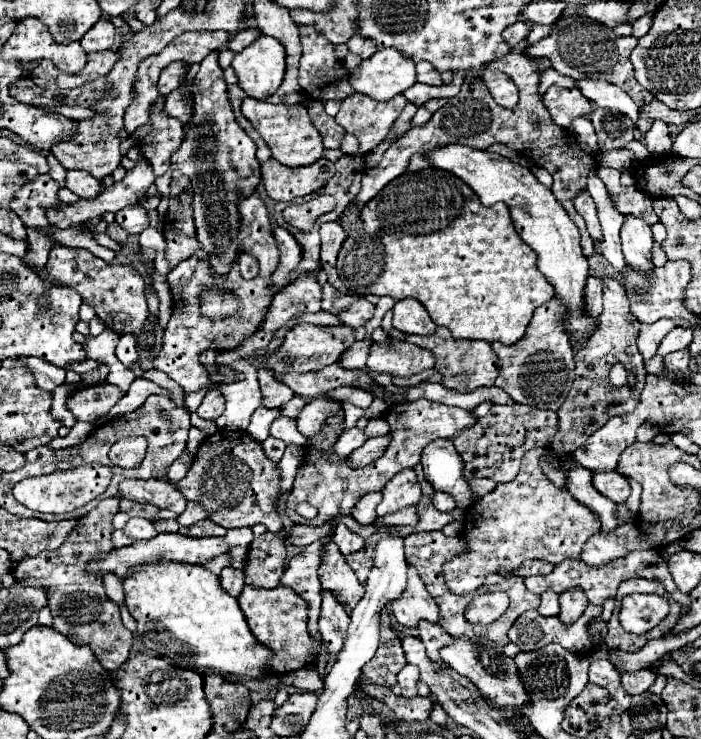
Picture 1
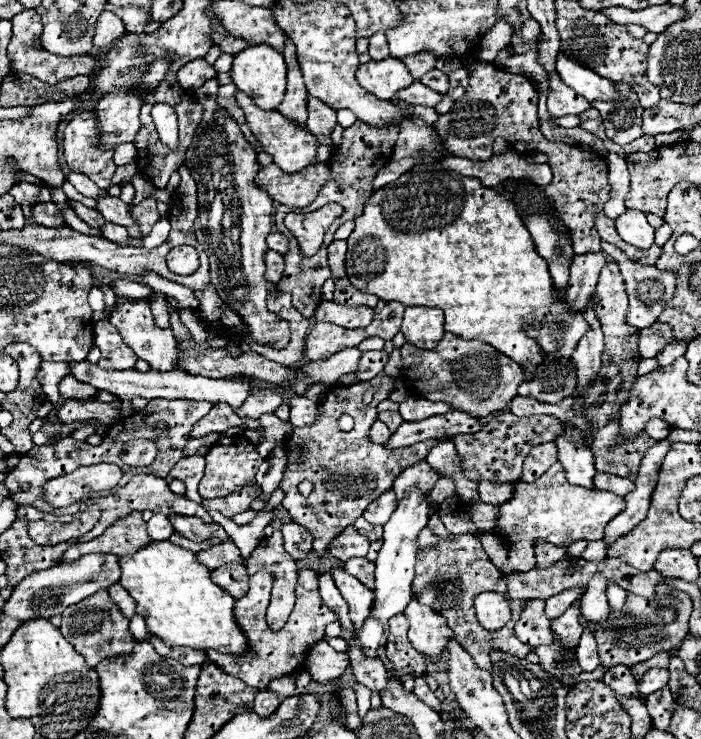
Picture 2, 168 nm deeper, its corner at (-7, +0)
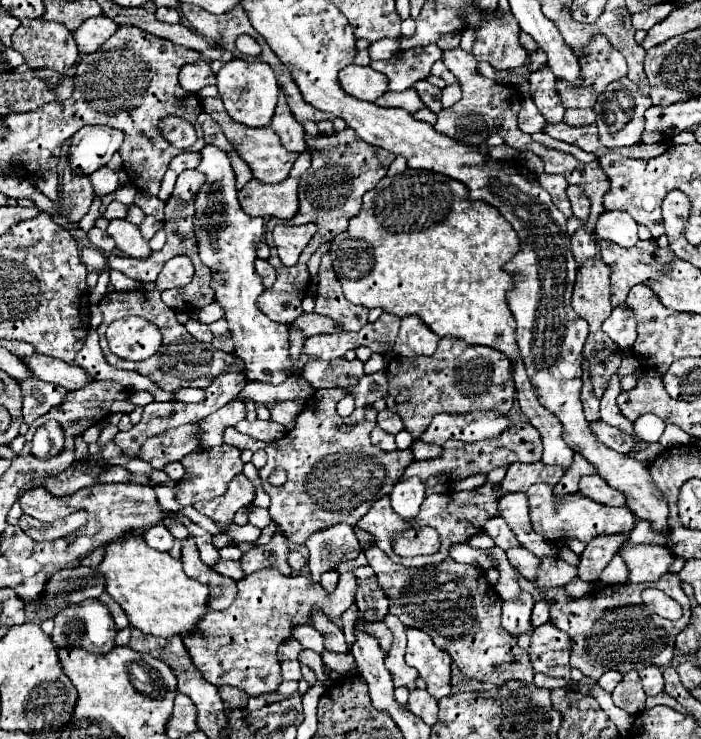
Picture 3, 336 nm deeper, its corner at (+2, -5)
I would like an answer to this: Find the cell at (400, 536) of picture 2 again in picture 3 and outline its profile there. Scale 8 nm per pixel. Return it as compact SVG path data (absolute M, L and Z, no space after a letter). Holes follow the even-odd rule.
M418 477L402 479L394 485L390 493L392 509L408 523L416 523L416 515L424 501L424 485Z

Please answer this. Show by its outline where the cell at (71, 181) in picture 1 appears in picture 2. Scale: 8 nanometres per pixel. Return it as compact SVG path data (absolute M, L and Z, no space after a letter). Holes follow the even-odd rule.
M105 196L105 198L97 200L97 206L99 206L99 212L103 214L103 218L105 218L107 222L125 226L131 238L143 238L137 222L135 222L135 218L133 218L131 212L129 212L129 206L127 206L121 198Z

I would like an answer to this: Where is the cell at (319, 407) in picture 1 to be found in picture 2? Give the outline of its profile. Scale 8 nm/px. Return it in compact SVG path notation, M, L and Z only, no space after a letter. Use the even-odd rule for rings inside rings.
M293 396L289 400L289 422L293 426L309 426L317 418L317 404L307 396Z

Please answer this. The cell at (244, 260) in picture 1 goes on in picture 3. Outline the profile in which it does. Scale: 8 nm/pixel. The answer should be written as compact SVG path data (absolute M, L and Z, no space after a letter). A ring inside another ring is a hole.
M258 259L256 261L256 273L262 277L264 287L272 287L274 285L274 281L276 281L276 269L268 261Z

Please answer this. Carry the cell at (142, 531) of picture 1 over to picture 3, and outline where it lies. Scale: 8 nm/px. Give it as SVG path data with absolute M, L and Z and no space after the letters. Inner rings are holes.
M162 523L146 529L144 531L144 541L146 541L148 547L158 549L158 551L170 551L172 545L174 545L174 537L168 533L168 529Z

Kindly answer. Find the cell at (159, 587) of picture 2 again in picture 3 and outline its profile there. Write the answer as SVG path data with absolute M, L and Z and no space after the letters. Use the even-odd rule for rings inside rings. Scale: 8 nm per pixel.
M128 537L116 539L106 547L106 557L98 569L106 579L108 595L124 609L132 627L154 637L200 633L198 619L210 611L210 589L188 577L180 559L150 549L142 537Z

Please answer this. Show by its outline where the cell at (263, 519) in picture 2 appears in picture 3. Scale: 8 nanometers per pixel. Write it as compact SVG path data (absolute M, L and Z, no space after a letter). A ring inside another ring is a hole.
M252 509L252 513L248 515L248 523L252 523L254 527L258 527L258 529L264 529L264 527L268 527L270 525L270 515L268 515L268 511L266 509Z

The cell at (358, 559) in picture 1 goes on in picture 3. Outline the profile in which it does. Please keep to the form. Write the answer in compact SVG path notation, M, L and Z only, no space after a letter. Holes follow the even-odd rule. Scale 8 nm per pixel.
M370 565L354 569L356 575L356 607L368 621L382 621L388 613L388 597L384 597L384 591L380 589L380 583L376 581L376 573L372 573Z

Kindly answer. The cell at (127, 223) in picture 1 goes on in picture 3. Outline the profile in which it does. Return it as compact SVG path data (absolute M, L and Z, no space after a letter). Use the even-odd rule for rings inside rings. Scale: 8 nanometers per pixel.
M146 215L144 217L144 221L142 221L142 225L140 225L140 231L142 231L142 237L148 241L154 233L156 233L156 229L160 227L160 221L156 221L154 217L150 217L150 215Z

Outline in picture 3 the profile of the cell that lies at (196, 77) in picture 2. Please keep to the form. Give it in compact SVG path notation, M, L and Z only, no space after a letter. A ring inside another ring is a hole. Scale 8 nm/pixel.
M204 59L184 65L180 69L180 85L188 93L198 93L202 87L214 85L214 83L216 83L216 77L214 77L208 61L204 61Z

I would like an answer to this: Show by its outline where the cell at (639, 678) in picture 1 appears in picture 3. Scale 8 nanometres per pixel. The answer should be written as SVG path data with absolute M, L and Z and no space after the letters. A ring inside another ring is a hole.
M646 665L640 671L642 677L642 685L644 685L644 693L646 695L658 695L660 691L664 691L664 679L662 679L662 671L654 665Z

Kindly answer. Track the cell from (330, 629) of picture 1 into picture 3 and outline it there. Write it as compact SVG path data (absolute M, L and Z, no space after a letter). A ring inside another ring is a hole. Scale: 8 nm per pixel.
M328 571L320 577L320 585L324 587L326 593L332 593L336 589L336 583L338 583L338 573L336 571Z

